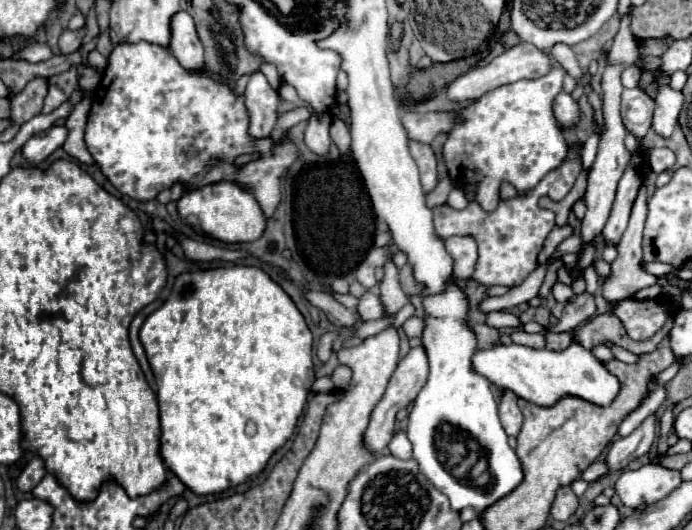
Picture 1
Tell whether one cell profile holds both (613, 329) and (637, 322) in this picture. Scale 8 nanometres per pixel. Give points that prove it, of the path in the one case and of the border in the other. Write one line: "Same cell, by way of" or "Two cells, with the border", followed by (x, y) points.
Two cells, with the border (612, 311), (621, 320), (627, 334), (633, 340), (651, 339), (665, 325), (667, 314), (672, 311)

